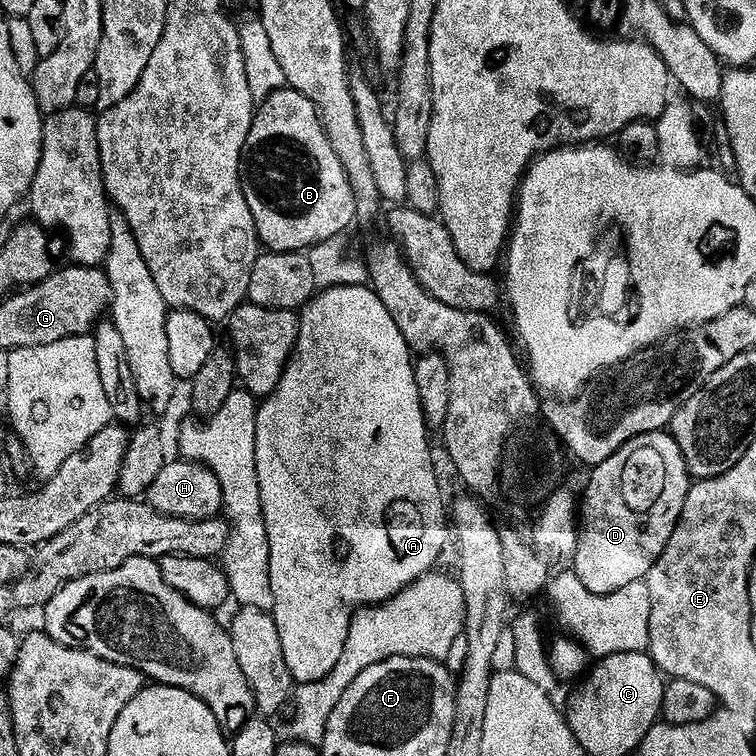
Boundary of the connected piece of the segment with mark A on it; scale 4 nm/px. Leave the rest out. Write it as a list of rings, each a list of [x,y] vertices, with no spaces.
[[[362,284],[358,286],[342,286],[341,288],[325,288],[304,305],[302,311],[299,313],[299,318],[300,333],[296,339],[296,349],[292,352],[286,370],[282,374],[282,382],[278,382],[274,394],[267,396],[263,403],[259,405],[256,414],[256,465],[258,466],[258,486],[262,490],[262,514],[266,518],[266,538],[270,538],[271,613],[272,617],[276,619],[276,625],[278,626],[278,638],[282,638],[282,654],[286,658],[286,666],[290,670],[292,679],[297,685],[316,684],[318,681],[327,678],[330,674],[330,670],[334,670],[334,666],[338,666],[338,658],[342,658],[342,650],[346,650],[346,638],[350,634],[350,622],[353,616],[362,608],[373,608],[375,604],[385,604],[387,600],[394,598],[402,590],[409,588],[415,580],[433,571],[433,569],[439,565],[436,563],[439,562],[440,555],[444,552],[444,547],[446,547],[447,544],[449,547],[450,544],[450,516],[446,511],[446,500],[444,504],[444,496],[440,493],[440,480],[436,477],[436,464],[432,461],[432,448],[428,445],[430,429],[427,422],[424,421],[422,402],[418,398],[418,382],[416,381],[414,353],[412,349],[409,348],[406,338],[402,338],[402,330],[398,330],[394,318],[390,318],[390,310],[386,310],[386,306],[382,306],[382,298],[378,298],[378,294],[373,292],[371,287]]]

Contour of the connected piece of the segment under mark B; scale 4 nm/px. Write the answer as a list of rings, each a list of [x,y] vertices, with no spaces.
[[[287,86],[270,94],[255,109],[250,134],[244,143],[240,184],[244,187],[246,206],[250,206],[250,214],[254,214],[261,245],[269,252],[307,253],[315,244],[344,236],[347,228],[358,220],[350,178],[338,154],[334,154],[334,146],[330,146],[330,138],[326,138],[314,102]]]

